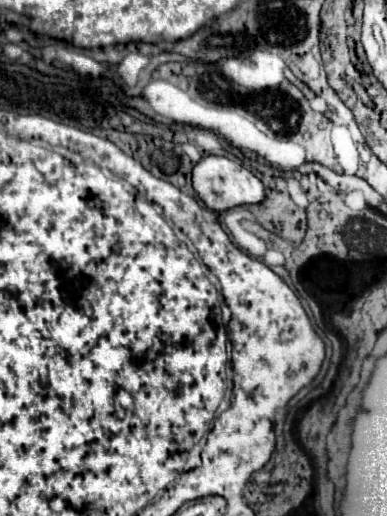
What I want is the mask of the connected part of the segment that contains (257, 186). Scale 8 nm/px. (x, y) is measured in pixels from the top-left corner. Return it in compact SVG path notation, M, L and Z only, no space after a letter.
M206 156L202 162L198 162L192 170L192 186L200 200L208 206L208 210L214 212L224 212L244 204L258 204L266 196L264 184L250 170L240 164L234 164L234 160L226 156Z

